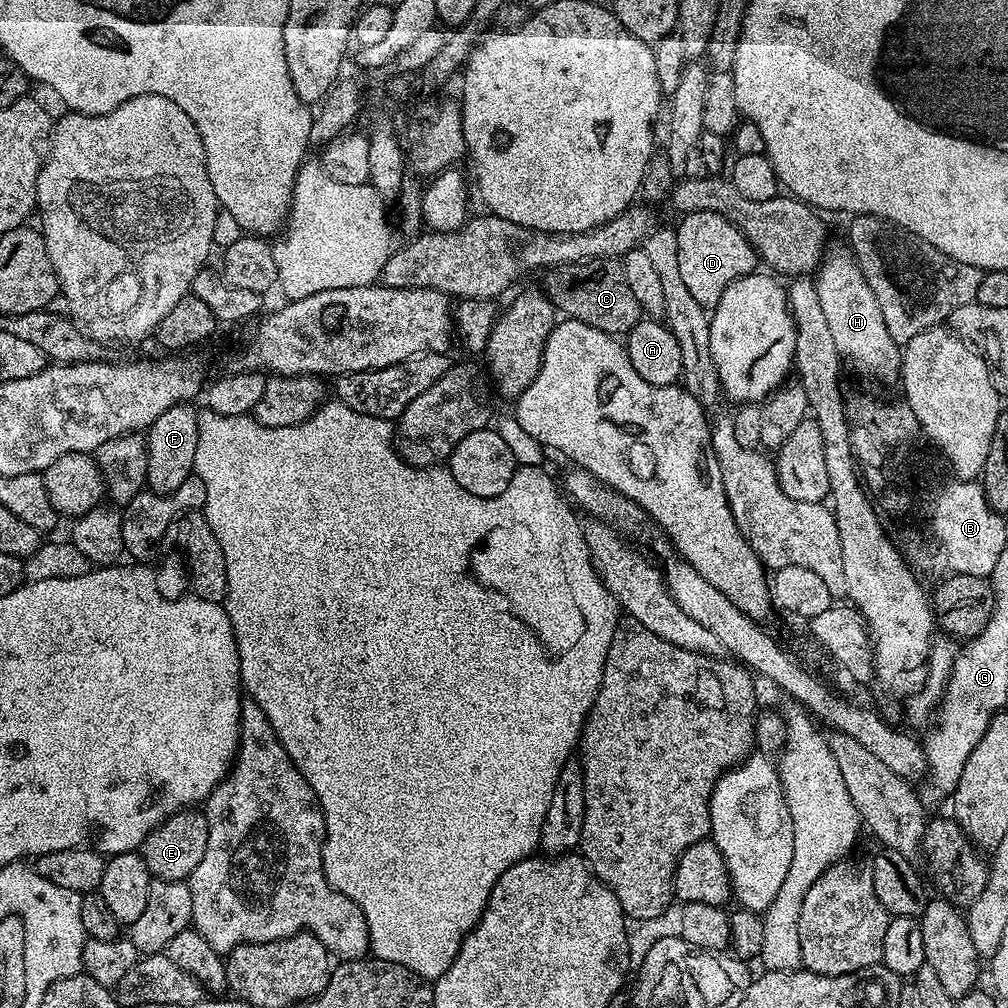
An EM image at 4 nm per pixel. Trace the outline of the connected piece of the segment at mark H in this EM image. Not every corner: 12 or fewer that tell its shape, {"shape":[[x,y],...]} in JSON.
{"shape":[[851,251],[814,273],[841,357],[876,380],[900,374],[870,282]]}

